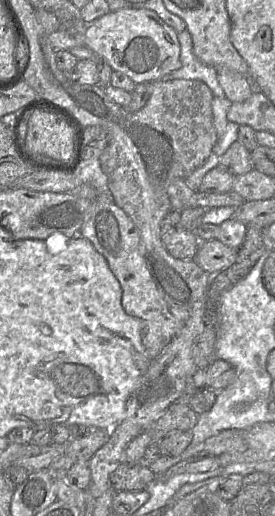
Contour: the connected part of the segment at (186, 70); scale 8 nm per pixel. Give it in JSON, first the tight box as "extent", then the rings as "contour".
{"extent":[162,29,225,98],"contour":[[[185,29],[181,33],[178,33],[178,38],[181,47],[180,59],[182,66],[162,80],[201,80],[210,87],[215,97],[224,98],[225,93],[219,83],[218,70],[202,63],[195,56],[193,41],[189,31]]]}

